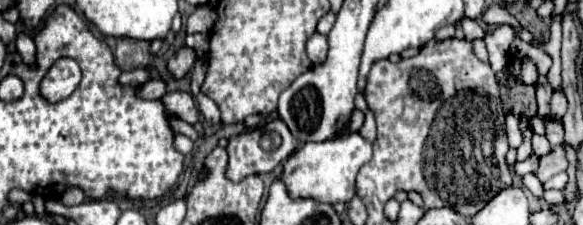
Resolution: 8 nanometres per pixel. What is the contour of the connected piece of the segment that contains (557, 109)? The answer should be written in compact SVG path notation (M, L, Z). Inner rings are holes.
M554 91L554 95L552 95L552 111L550 111L550 115L552 115L554 121L562 121L564 113L566 113L566 97L564 97L562 91Z

